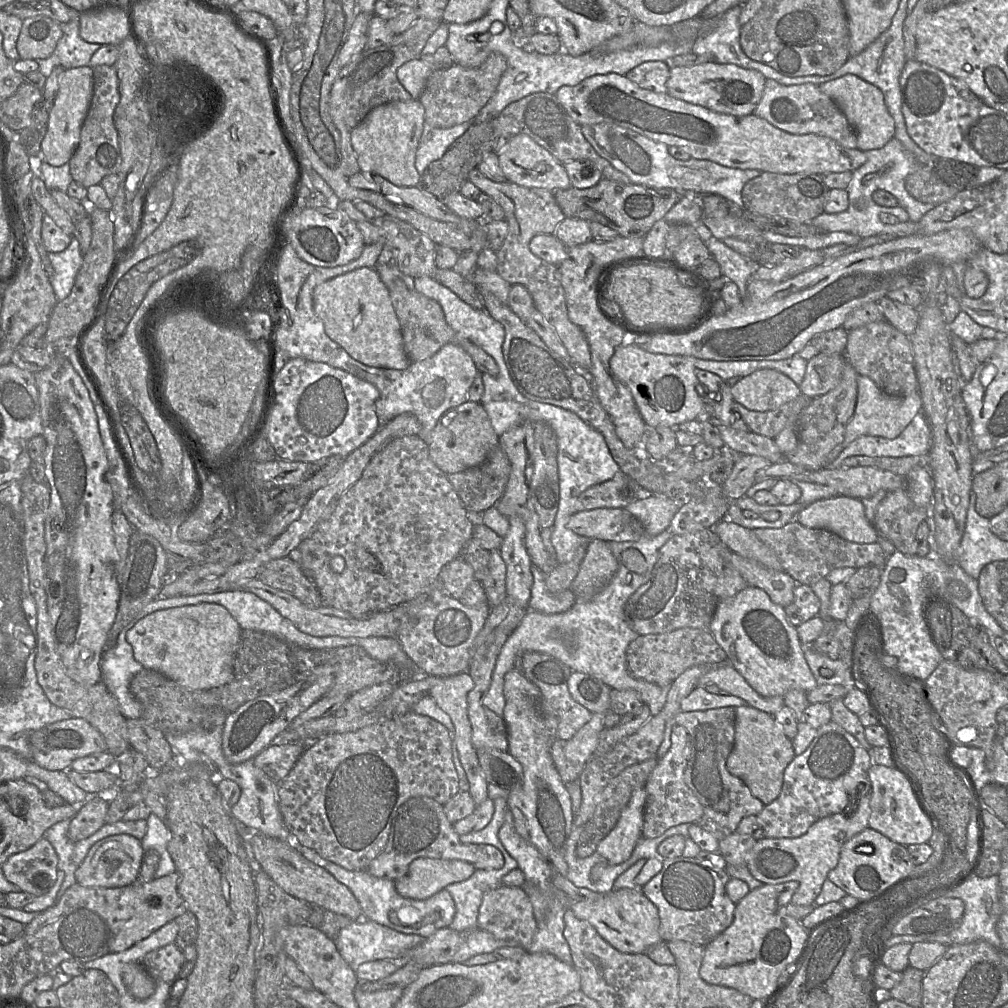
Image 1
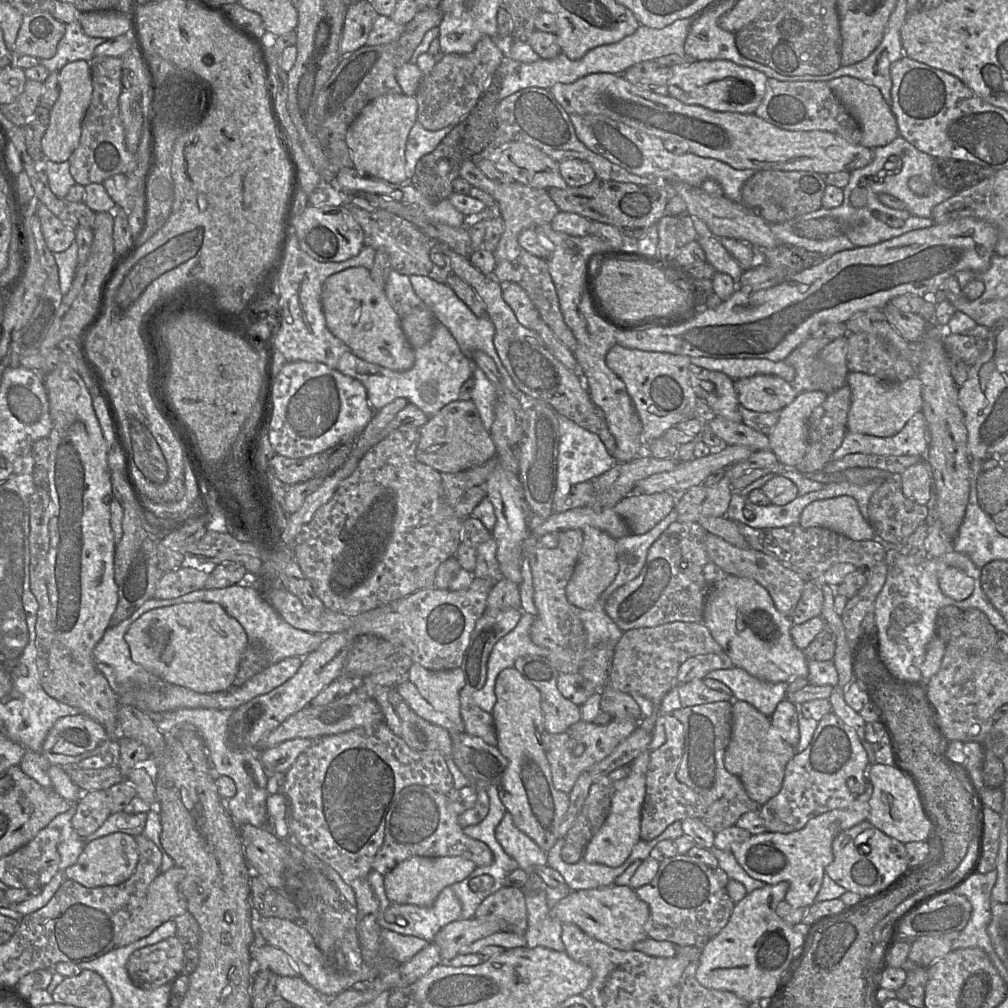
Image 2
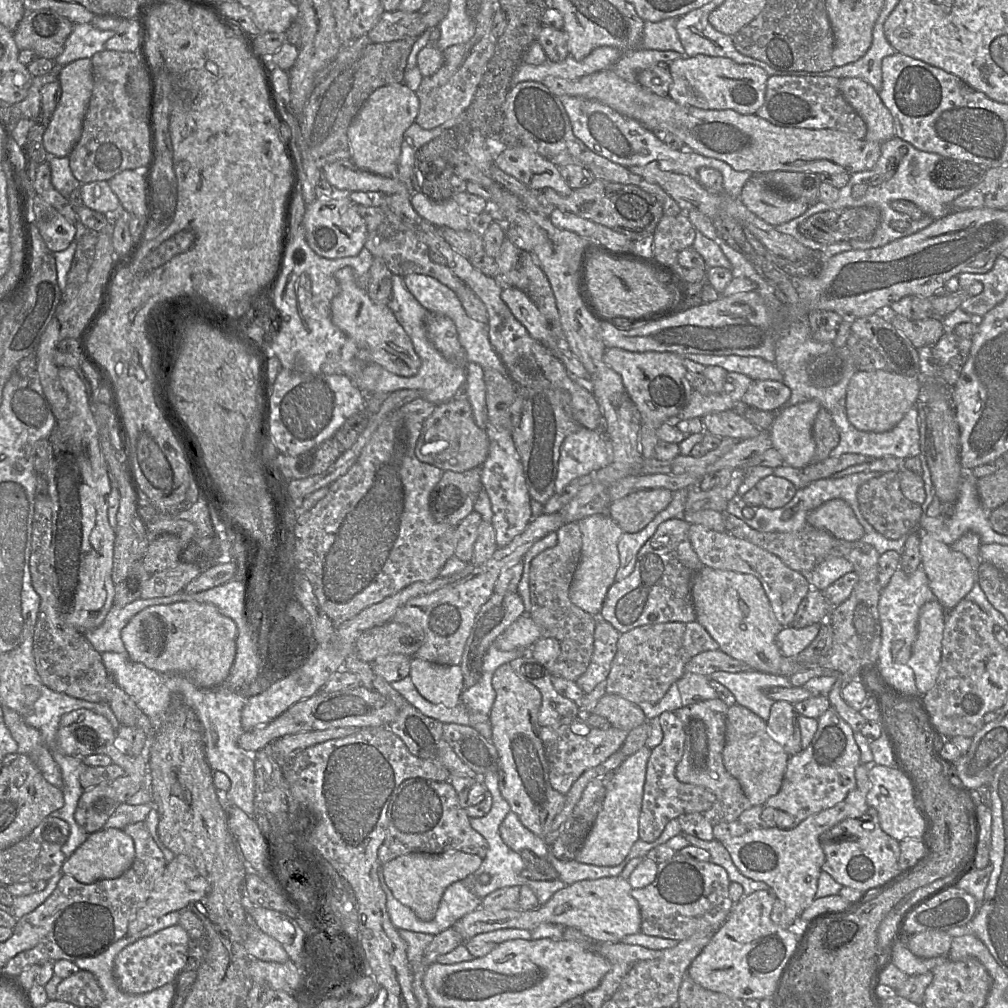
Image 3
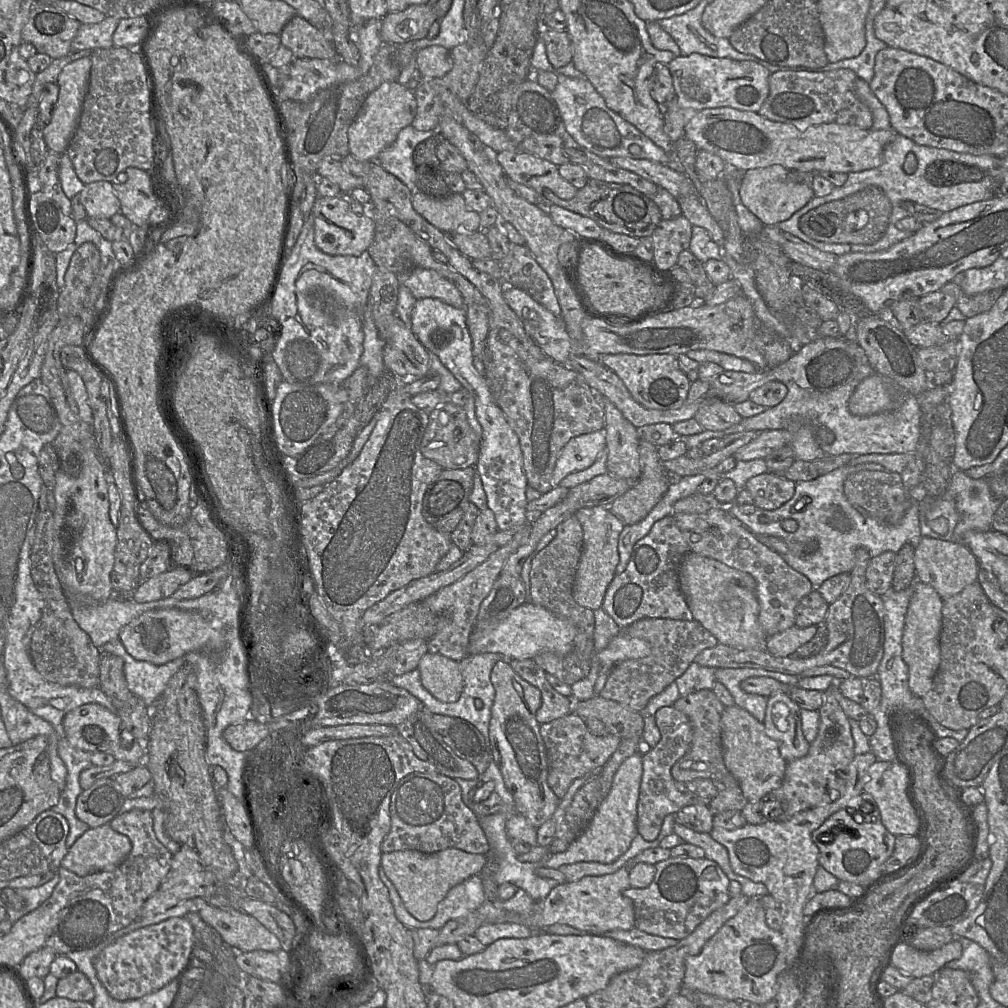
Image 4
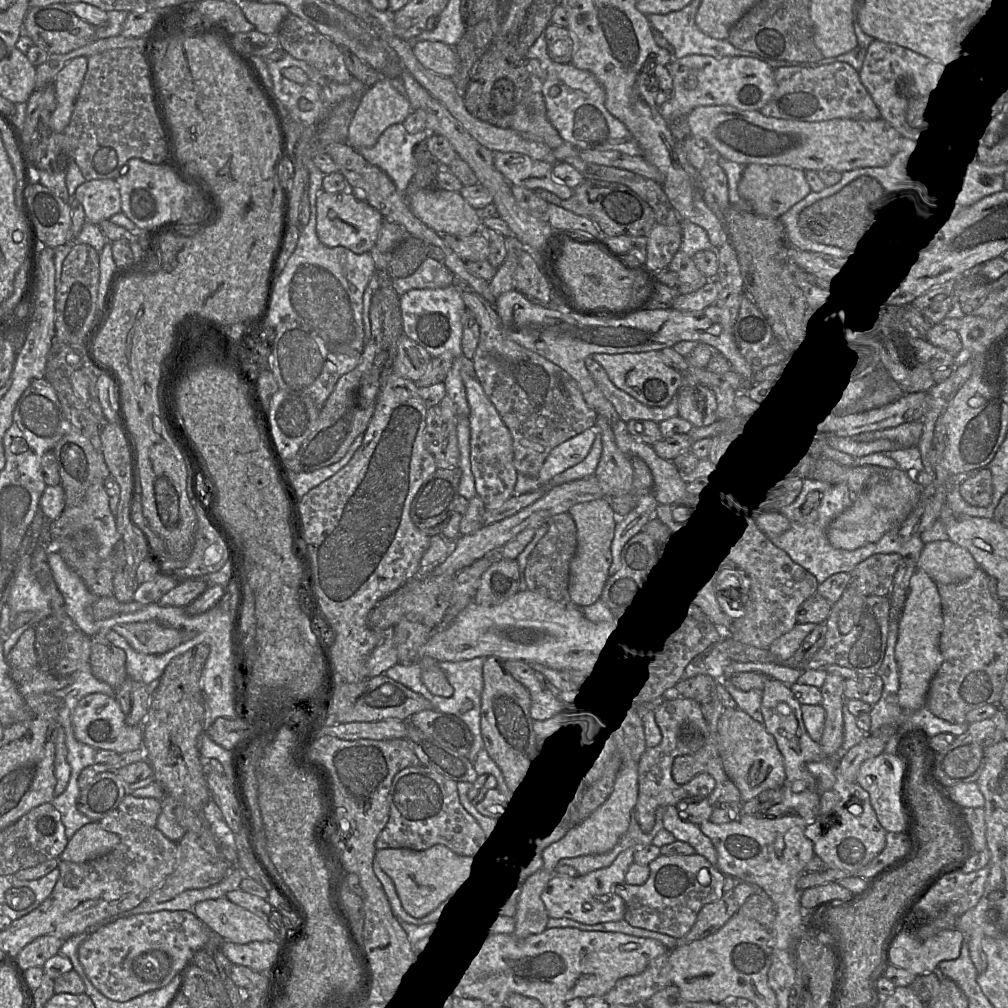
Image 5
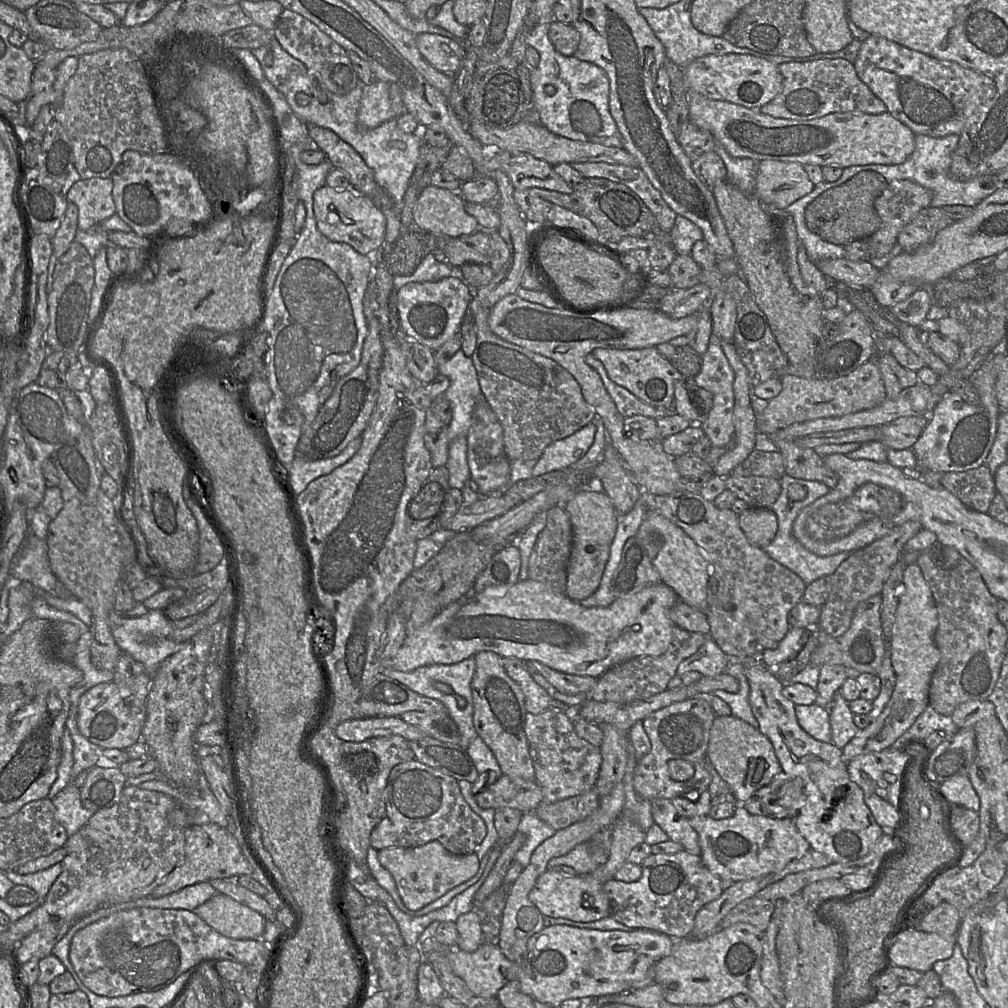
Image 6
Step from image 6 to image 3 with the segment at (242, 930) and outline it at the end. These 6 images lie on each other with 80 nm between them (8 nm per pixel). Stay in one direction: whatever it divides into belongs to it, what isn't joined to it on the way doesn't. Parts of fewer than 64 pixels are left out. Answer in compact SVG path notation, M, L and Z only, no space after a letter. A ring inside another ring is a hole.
M251 919L244 946L249 956L262 961L284 963L290 959L282 944L254 925Z

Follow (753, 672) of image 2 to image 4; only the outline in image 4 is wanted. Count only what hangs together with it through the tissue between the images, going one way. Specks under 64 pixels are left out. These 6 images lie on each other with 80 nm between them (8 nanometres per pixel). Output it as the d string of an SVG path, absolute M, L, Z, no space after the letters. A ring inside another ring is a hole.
M690 551L685 555L679 566L679 584L694 620L698 621L712 633L719 643L741 650L767 650L768 637L758 621L759 603L756 595L757 583L750 574L729 567L715 559Z

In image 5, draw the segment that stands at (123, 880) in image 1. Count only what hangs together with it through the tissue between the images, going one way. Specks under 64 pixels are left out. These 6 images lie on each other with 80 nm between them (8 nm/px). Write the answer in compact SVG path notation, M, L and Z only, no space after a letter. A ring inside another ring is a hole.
M99 822L82 826L60 855L61 861L82 863L112 851L120 843L120 837L101 827Z

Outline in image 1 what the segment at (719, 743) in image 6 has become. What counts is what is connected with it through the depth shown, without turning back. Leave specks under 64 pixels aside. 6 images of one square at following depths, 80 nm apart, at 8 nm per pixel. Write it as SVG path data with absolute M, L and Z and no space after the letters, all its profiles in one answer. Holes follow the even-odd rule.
M749 705L735 708L734 746L726 759L726 770L740 778L763 805L774 801L782 788L786 767L796 756L791 740L772 715Z

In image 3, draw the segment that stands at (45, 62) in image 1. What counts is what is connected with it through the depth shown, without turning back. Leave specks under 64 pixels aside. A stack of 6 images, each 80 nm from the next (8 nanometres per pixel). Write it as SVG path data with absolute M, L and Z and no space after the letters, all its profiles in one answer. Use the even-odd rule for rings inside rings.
M90 23L74 24L62 53L54 59L54 66L65 66L81 58L91 59L95 53L105 49L105 42L114 34L113 30L100 30Z

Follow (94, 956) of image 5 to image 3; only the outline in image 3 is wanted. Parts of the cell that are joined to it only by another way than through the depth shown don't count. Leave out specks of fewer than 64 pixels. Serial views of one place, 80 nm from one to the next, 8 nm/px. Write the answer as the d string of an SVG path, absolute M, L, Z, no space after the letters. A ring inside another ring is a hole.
M179 925L162 929L123 948L115 958L113 975L119 988L128 994L142 994L175 982L188 960L188 935Z

